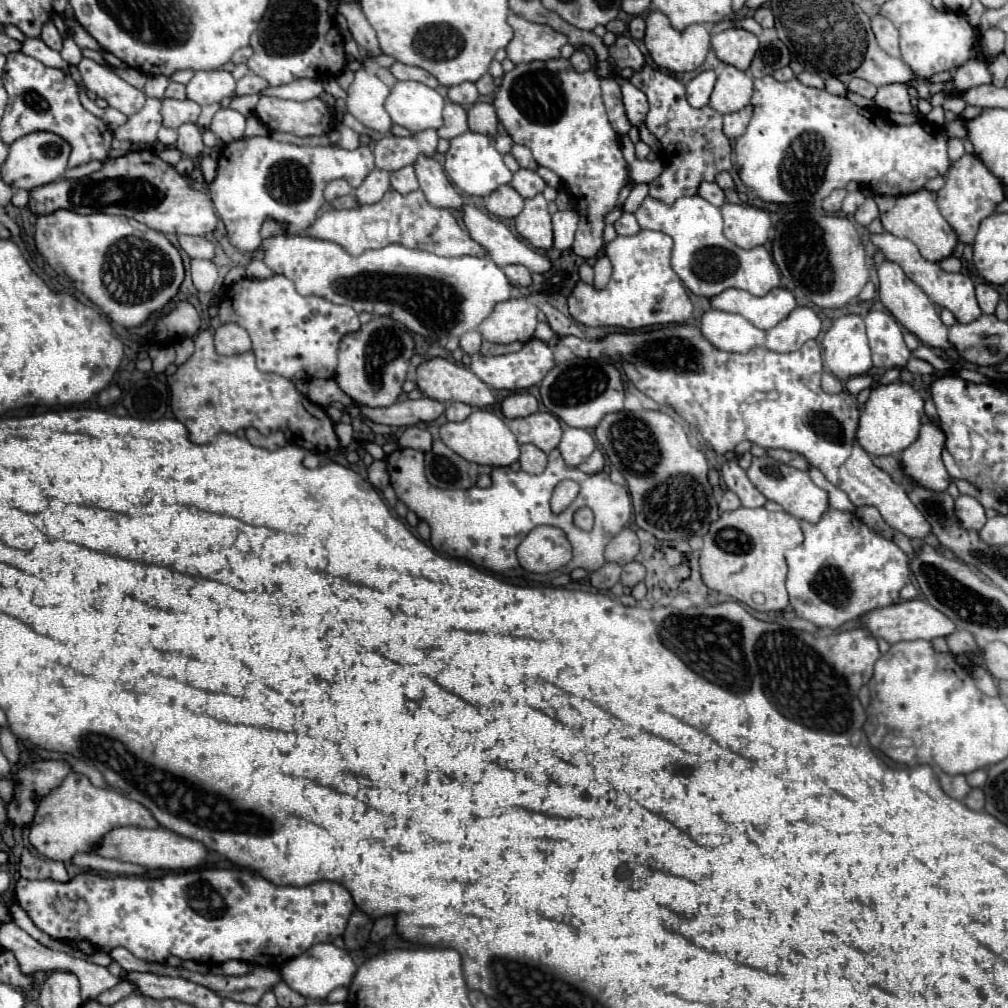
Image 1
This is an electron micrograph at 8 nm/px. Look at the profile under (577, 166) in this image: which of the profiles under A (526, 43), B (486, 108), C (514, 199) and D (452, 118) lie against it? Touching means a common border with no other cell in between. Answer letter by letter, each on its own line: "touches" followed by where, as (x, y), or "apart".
A: touches (537, 60)
B: touches (495, 112)
C: apart
D: apart

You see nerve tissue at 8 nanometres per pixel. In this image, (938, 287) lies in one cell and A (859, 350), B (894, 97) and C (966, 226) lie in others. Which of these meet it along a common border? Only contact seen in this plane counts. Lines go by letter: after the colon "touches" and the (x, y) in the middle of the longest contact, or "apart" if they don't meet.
A: apart
B: apart
C: apart

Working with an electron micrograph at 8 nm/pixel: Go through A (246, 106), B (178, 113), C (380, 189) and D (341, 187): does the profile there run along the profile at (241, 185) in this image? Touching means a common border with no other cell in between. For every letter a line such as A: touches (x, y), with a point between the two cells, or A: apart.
A: apart
B: apart
C: touches (365, 178)
D: touches (340, 178)

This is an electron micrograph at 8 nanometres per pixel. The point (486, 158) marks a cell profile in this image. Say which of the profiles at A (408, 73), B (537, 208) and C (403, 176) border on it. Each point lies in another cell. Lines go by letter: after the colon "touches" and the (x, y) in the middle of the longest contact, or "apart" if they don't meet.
A: apart
B: apart
C: apart

